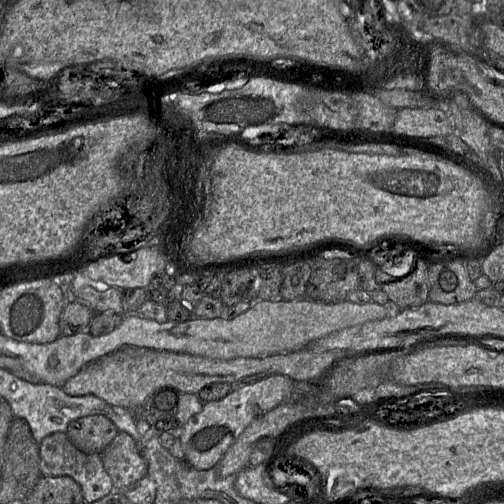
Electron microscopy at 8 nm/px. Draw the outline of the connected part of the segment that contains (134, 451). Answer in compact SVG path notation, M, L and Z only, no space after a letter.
M119 431L100 456L114 490L124 491L147 475L142 447L127 432Z

